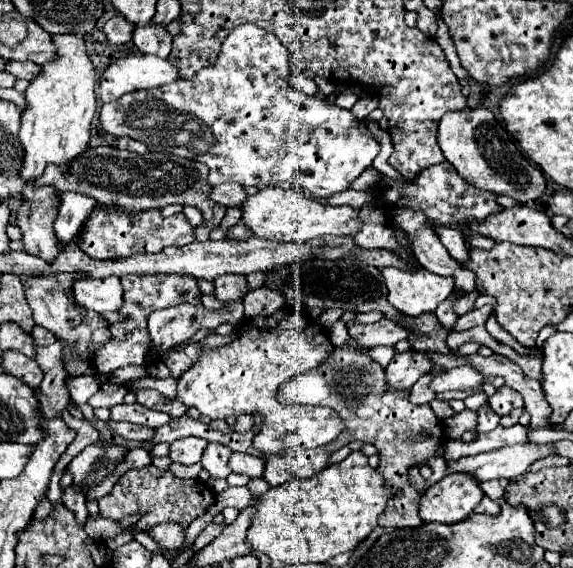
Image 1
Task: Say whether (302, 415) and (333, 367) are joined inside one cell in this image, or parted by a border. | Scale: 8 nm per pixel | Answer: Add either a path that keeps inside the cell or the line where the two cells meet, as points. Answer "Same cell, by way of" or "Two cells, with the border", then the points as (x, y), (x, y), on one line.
Two cells, with the border (278, 402), (281, 402), (283, 405), (316, 405), (321, 407), (328, 407), (332, 410), (335, 410), (335, 413), (337, 413)

